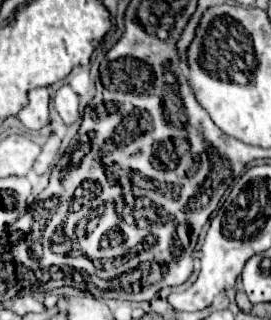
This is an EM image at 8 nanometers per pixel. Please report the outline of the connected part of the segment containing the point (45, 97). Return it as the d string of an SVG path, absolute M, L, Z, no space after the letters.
M45 87L29 91L29 103L17 115L19 121L31 131L45 127L49 123L49 99L51 99L51 93Z

